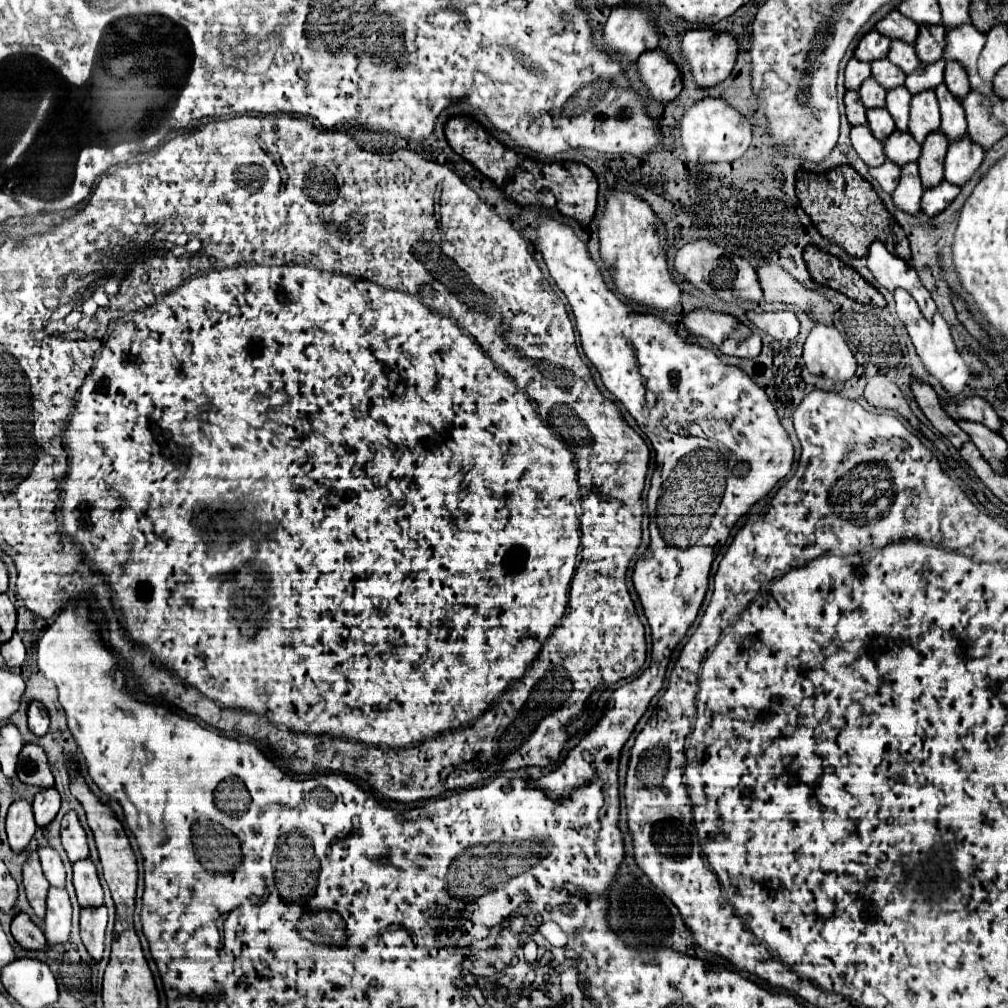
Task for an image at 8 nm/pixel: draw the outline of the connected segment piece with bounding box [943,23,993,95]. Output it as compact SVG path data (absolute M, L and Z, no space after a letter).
M971 23L955 29L947 29L947 47L945 47L945 61L957 61L965 67L969 75L969 83L973 91L981 95L993 95L993 87L983 83L977 73L977 57L985 47L985 35L977 31Z

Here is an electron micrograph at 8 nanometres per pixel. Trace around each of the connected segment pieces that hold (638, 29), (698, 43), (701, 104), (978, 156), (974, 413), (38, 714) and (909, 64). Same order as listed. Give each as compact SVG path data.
M623 5L611 11L601 39L605 49L635 63L641 53L657 49L659 31L643 11Z
M693 29L681 39L681 55L687 59L697 87L707 89L729 77L737 59L737 43L727 33Z
M723 99L697 101L681 119L679 141L687 163L731 163L751 145L751 123Z
M967 137L951 143L945 157L945 181L963 187L979 169L983 155L985 155L983 149L971 143Z
M967 397L963 401L945 401L943 409L955 421L975 421L975 423L985 425L991 431L997 431L997 433L1003 427L1001 425L1003 421L997 417L991 403L987 403L981 397Z
M31 701L27 717L29 717L29 729L31 729L31 733L35 733L37 737L47 735L47 731L49 731L49 715L47 715L47 709L45 709L43 703Z
M891 41L891 51L889 51L887 59L893 65L897 65L905 75L915 71L921 65L919 57L915 53L915 47L909 43L903 43L903 41Z

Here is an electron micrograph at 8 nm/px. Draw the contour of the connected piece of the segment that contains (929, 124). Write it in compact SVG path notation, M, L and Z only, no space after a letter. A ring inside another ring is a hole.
M923 91L911 101L911 119L909 133L917 143L923 143L925 137L933 131L939 131L939 105L935 91Z

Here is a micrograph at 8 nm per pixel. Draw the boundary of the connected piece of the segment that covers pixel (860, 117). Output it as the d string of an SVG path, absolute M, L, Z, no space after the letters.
M847 91L845 93L845 101L847 101L847 119L851 125L865 125L867 117L865 117L865 107L859 103L859 93L857 91Z

